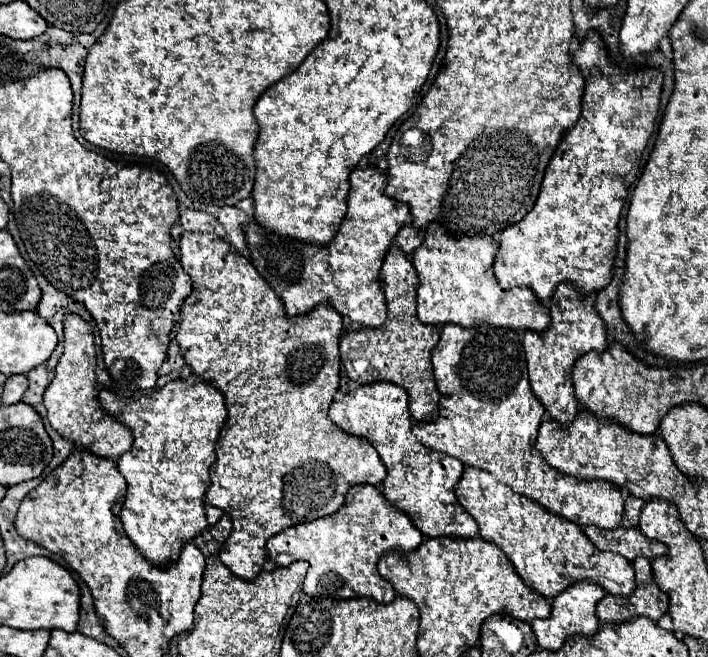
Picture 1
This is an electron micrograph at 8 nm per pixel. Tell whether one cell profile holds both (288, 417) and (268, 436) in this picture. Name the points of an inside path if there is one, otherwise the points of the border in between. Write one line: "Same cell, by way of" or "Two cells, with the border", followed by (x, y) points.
Same cell, by way of (282, 432)

